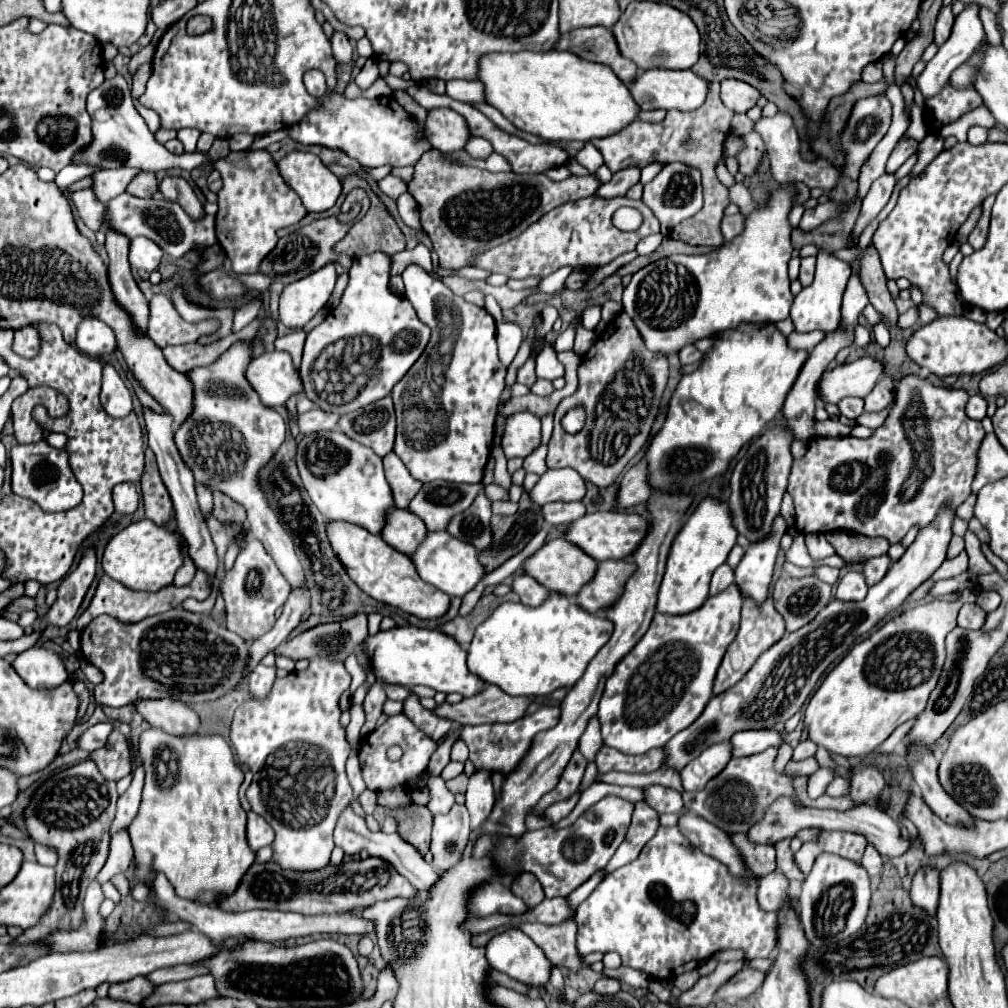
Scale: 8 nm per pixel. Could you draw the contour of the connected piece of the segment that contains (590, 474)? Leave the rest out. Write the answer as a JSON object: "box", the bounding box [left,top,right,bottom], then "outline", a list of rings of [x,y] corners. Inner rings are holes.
{"box":[547,311,667,487],"outline":[[[625,311],[619,313],[619,317],[605,327],[591,349],[583,355],[579,367],[579,389],[571,397],[563,399],[555,411],[555,429],[549,441],[547,467],[571,467],[585,481],[599,487],[611,485],[647,443],[665,387],[667,357],[649,353],[629,315],[625,315]],[[633,363],[639,363],[641,369],[633,369]],[[577,403],[583,403],[585,407],[585,427],[579,435],[567,435],[561,427],[561,419],[565,417],[565,411]]]}

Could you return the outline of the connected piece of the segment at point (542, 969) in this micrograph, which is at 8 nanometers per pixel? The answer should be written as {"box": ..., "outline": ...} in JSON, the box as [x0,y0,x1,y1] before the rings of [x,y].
{"box":[487,929,551,985],"outline":[[[507,929],[487,943],[487,961],[493,969],[527,985],[549,985],[551,963],[545,953],[521,931]]]}

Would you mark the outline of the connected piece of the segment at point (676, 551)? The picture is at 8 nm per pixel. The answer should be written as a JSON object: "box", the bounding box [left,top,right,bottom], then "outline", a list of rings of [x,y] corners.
{"box":[657,497,737,615],"outline":[[[703,497],[671,545],[665,575],[659,587],[657,611],[669,615],[683,615],[699,609],[707,599],[713,571],[727,561],[727,555],[735,543],[737,529],[733,527],[729,503],[715,497]]]}

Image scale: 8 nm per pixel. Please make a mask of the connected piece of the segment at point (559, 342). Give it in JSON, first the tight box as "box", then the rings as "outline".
{"box":[554,326,575,351],"outline":[[[569,326],[565,331],[559,334],[554,343],[554,347],[557,351],[567,351],[567,349],[573,349],[574,341],[575,329]]]}

